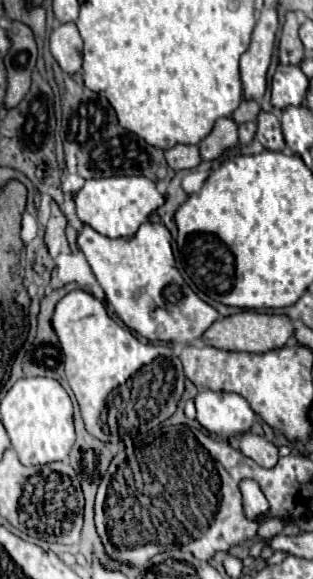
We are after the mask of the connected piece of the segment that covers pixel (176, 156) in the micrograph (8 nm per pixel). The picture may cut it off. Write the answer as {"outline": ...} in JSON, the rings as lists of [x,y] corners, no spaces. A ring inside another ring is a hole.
{"outline":[[[179,144],[171,150],[167,150],[165,158],[173,170],[191,170],[201,164],[201,156],[199,156],[197,146],[181,146]]]}

